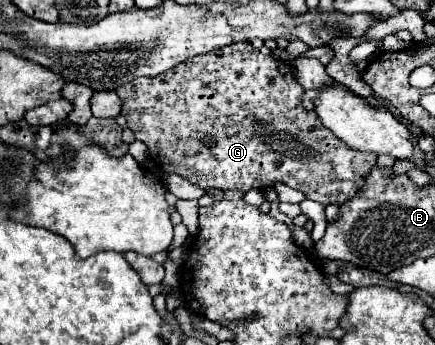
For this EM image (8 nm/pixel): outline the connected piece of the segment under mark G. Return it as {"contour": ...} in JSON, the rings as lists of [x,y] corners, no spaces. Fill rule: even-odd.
{"contour":[[[233,43],[229,47],[221,47],[217,51],[209,51],[205,55],[187,59],[183,63],[179,63],[177,67],[153,77],[153,79],[133,79],[131,83],[125,83],[117,89],[117,95],[123,101],[123,111],[121,115],[127,119],[129,129],[135,133],[135,139],[143,141],[149,147],[149,155],[153,161],[157,161],[157,165],[165,171],[165,173],[177,173],[185,179],[189,179],[191,183],[203,187],[203,189],[241,189],[241,191],[249,191],[249,189],[265,189],[271,187],[277,181],[283,181],[285,185],[289,185],[291,189],[297,189],[301,193],[307,195],[307,199],[317,201],[321,205],[343,205],[345,201],[349,201],[363,185],[363,175],[367,171],[371,171],[373,167],[373,159],[377,159],[377,155],[373,153],[363,153],[363,151],[355,151],[351,149],[347,143],[343,143],[339,137],[335,137],[317,117],[315,111],[305,111],[301,107],[301,97],[303,97],[303,87],[295,81],[293,77],[293,69],[289,63],[275,59],[273,55],[261,55],[251,43]],[[203,137],[211,137],[215,139],[213,147],[207,147],[203,143]]]}

